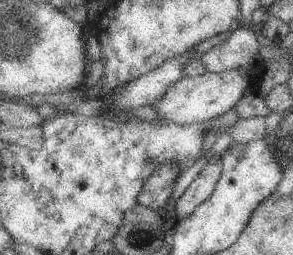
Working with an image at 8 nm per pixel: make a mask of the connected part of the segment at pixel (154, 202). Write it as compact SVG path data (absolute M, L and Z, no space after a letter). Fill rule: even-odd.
M164 163L144 182L138 196L138 204L158 210L169 202L180 169L177 165Z

